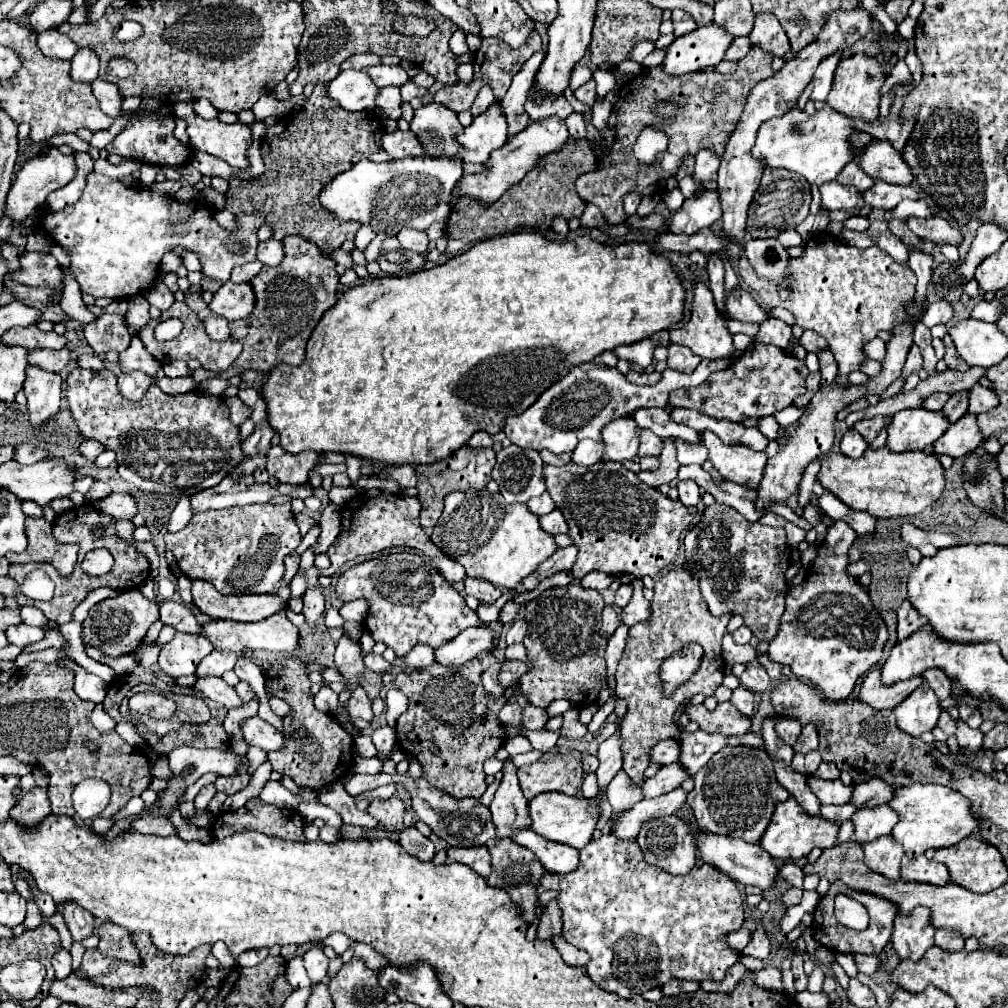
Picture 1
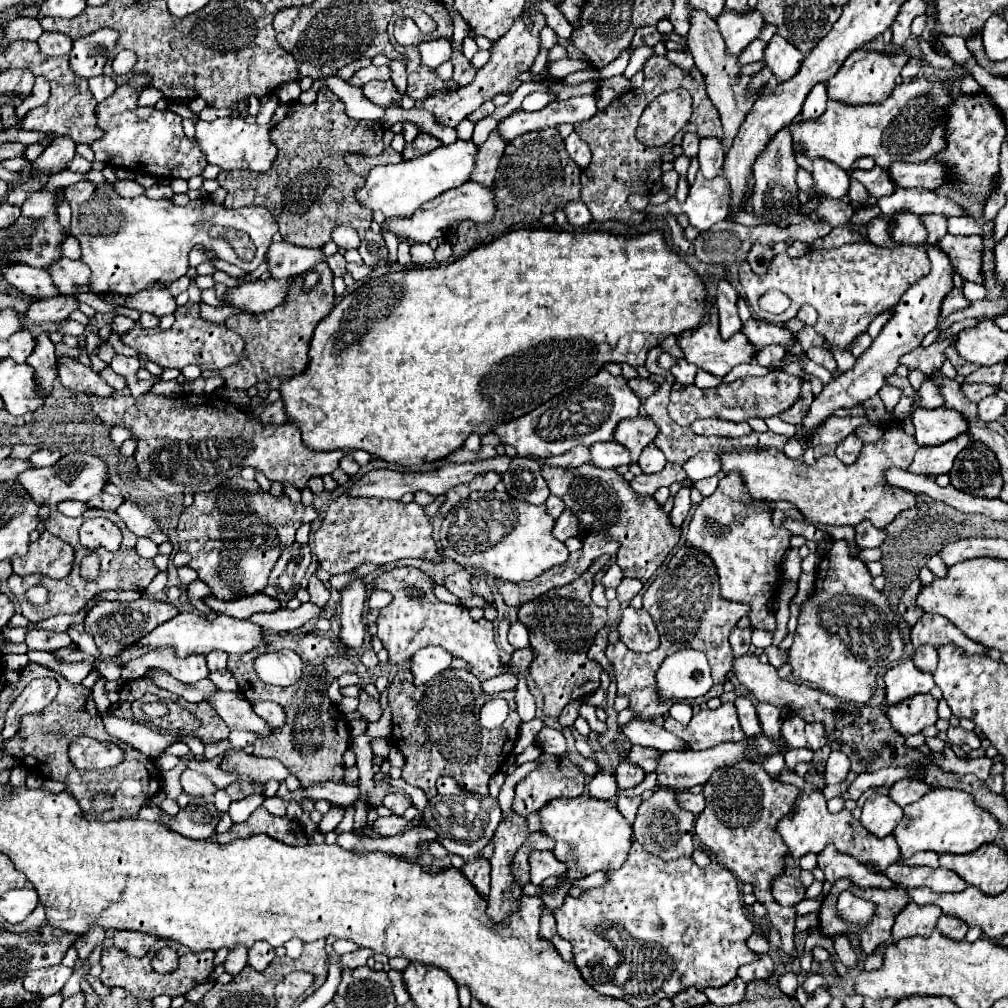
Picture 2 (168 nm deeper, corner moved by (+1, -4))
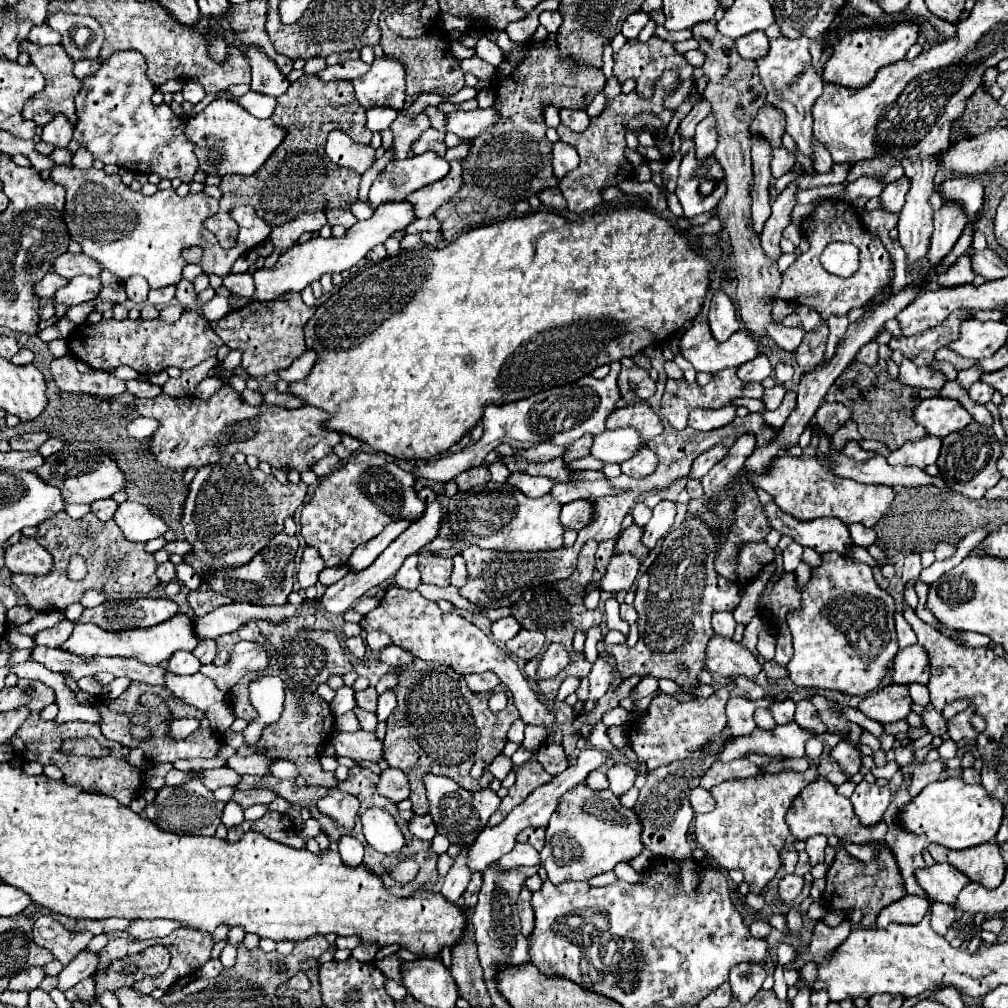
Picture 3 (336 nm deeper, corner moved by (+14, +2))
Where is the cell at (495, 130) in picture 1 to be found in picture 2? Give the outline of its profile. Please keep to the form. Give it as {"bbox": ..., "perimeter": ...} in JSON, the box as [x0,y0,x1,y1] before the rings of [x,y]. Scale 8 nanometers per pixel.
{"bbox":[357,140,479,218],"perimeter":[[[457,140],[455,144],[441,146],[415,160],[403,160],[393,166],[377,166],[367,174],[365,186],[357,190],[357,200],[371,210],[381,210],[387,218],[411,216],[423,202],[433,200],[445,190],[457,188],[459,184],[467,182],[475,164],[477,150],[479,148],[471,140],[469,142]]]}

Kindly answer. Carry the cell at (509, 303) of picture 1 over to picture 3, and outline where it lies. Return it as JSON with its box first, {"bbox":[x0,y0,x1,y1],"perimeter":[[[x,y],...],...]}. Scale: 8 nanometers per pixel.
{"bbox":[288,206,710,458],"perimeter":[[[636,206],[614,208],[608,214],[594,214],[592,218],[580,222],[570,222],[554,212],[536,212],[522,218],[502,220],[492,226],[470,230],[442,250],[402,250],[398,256],[384,258],[382,262],[368,266],[358,276],[348,280],[338,292],[316,306],[314,316],[306,322],[306,348],[314,350],[318,358],[312,372],[304,380],[292,382],[288,392],[300,398],[304,404],[328,412],[330,418],[324,424],[326,430],[348,434],[360,442],[366,442],[376,452],[384,452],[394,458],[434,458],[456,444],[466,432],[470,432],[476,422],[480,422],[488,404],[494,402],[496,406],[502,406],[554,386],[576,382],[578,378],[590,374],[596,366],[610,364],[624,356],[632,358],[646,346],[666,340],[700,312],[710,284],[710,268],[710,262],[702,260],[668,220]]]}

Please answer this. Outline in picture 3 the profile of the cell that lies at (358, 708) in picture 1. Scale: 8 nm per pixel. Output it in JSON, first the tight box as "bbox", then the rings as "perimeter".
{"bbox":[354,686,376,712],"perimeter":[[[370,686],[366,690],[360,690],[354,694],[356,696],[356,704],[362,708],[362,710],[368,710],[368,712],[376,712],[376,690]]]}

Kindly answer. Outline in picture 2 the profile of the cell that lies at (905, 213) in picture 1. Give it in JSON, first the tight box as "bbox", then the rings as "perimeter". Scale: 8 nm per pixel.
{"bbox":[949,218,983,236],"perimeter":[[[949,218],[949,232],[951,234],[979,234],[983,236],[983,228],[975,218]]]}

